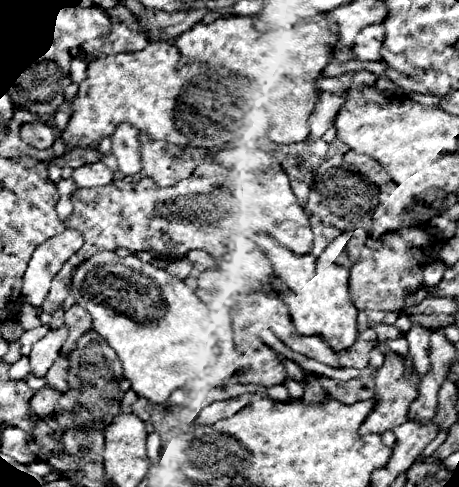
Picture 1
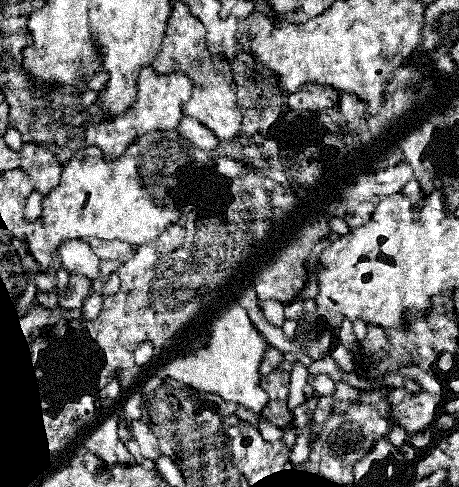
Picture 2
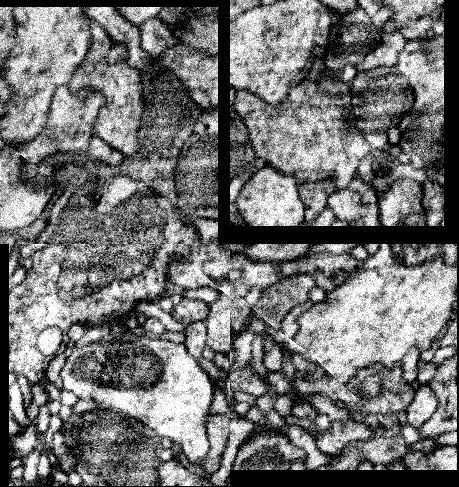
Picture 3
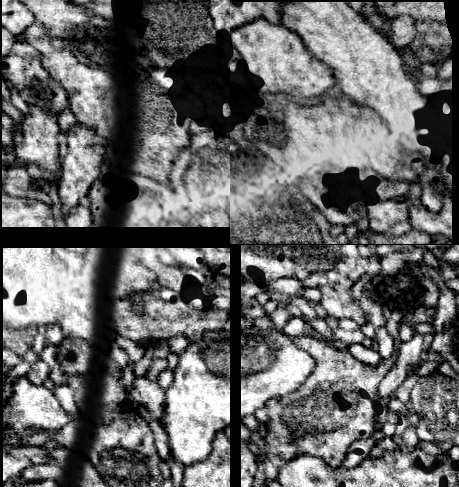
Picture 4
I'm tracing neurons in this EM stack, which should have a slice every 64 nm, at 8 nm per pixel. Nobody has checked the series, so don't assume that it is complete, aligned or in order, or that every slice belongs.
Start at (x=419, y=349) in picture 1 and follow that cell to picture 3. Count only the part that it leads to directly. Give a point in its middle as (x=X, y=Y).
(x=308, y=136)

